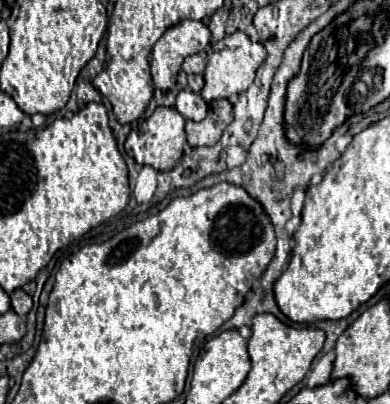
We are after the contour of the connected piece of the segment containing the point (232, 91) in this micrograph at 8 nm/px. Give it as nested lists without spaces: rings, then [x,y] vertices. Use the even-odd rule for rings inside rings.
[[[235,31],[233,35],[225,35],[221,41],[211,45],[207,51],[207,69],[204,71],[204,87],[201,97],[211,103],[215,99],[231,99],[233,95],[243,93],[255,81],[257,67],[265,61],[267,51],[261,43],[251,41],[243,31]]]

